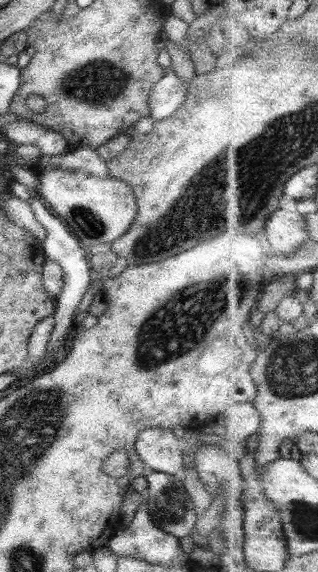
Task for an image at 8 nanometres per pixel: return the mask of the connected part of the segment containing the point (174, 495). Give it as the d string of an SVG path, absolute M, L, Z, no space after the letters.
M147 471L143 505L156 525L172 537L188 535L200 523L181 481L164 473Z

